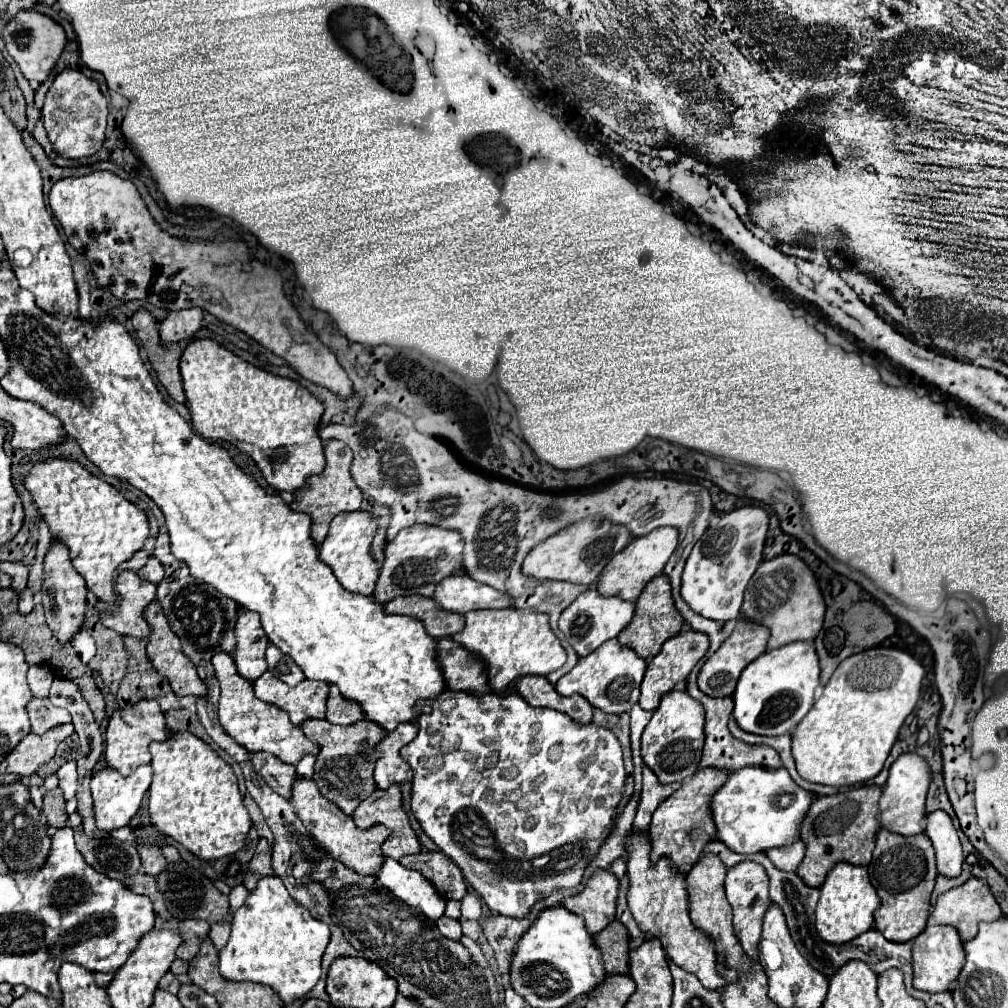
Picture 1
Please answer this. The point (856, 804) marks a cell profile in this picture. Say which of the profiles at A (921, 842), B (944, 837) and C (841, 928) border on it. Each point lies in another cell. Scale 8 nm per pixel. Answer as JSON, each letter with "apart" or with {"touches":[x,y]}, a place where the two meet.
{"A":{"touches":[874,846]},"B":"apart","C":{"touches":[839,862]}}

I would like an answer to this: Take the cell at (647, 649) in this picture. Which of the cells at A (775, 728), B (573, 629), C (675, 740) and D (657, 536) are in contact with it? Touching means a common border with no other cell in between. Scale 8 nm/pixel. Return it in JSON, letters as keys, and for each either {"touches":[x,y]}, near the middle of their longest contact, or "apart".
{"A":"apart","B":{"touches":[629,622]},"C":"apart","D":{"touches":[646,584]}}

